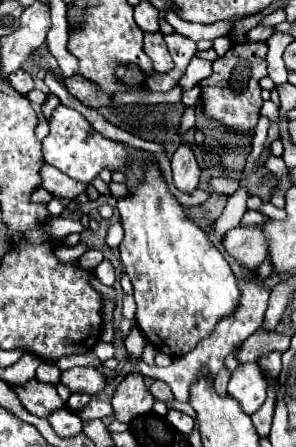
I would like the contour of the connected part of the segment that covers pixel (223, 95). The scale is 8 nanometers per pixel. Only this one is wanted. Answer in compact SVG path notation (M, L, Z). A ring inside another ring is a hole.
M241 43L233 45L223 57L213 61L213 73L211 77L203 79L199 83L201 87L201 99L203 99L203 111L207 117L213 117L225 125L237 127L239 131L253 133L253 127L259 119L261 109L261 87L259 79L267 75L265 65L265 43Z

